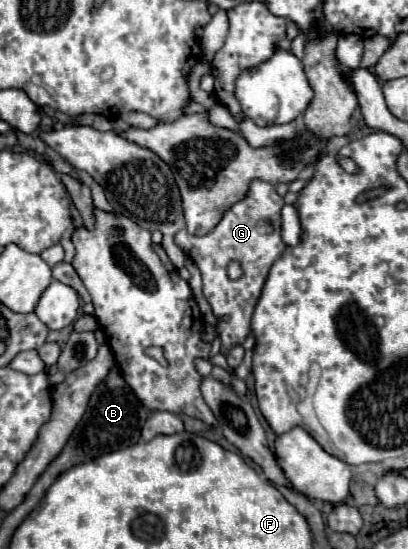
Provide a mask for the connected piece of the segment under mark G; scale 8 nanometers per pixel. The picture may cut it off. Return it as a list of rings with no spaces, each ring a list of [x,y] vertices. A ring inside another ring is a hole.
[[[257,180],[251,184],[247,198],[237,202],[211,234],[191,236],[187,230],[181,230],[175,238],[177,246],[181,246],[181,250],[197,264],[201,272],[203,296],[207,298],[213,314],[219,318],[217,334],[221,340],[221,354],[227,354],[249,336],[251,316],[269,268],[285,250],[285,242],[281,240],[281,208],[283,198],[275,192],[275,186]],[[231,260],[239,260],[243,268],[243,274],[237,280],[229,280],[227,276],[227,266]]]

